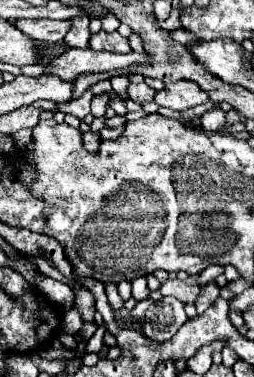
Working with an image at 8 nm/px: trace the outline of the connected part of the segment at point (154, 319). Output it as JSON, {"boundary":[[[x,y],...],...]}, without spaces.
{"boundary":[[[162,297],[162,301],[154,303],[148,311],[146,311],[146,317],[144,317],[144,337],[152,339],[152,341],[158,341],[158,343],[164,343],[168,339],[172,339],[176,335],[176,331],[188,321],[186,313],[184,313],[184,303],[174,299],[174,297]]]}

